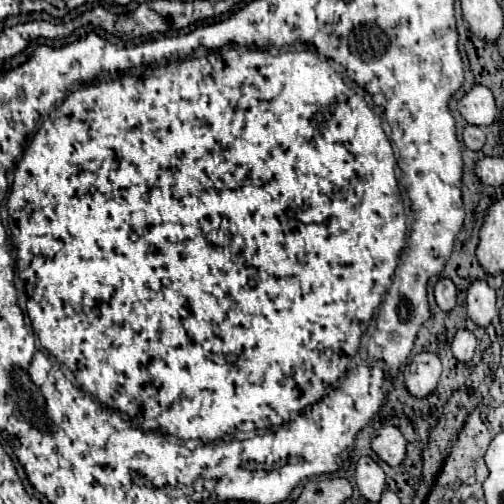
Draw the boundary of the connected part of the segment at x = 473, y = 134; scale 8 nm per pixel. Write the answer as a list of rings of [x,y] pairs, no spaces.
[[[466,125],[466,127],[464,127],[462,141],[464,141],[464,145],[466,145],[468,149],[480,151],[482,145],[484,145],[484,139],[486,139],[486,135],[484,135],[484,129],[482,129],[482,127],[478,127],[478,125]]]

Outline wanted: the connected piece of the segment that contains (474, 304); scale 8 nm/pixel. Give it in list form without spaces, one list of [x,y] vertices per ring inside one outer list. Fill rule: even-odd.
[[[476,279],[466,291],[466,309],[468,317],[476,325],[488,325],[498,313],[496,309],[496,291],[488,285],[486,279]]]

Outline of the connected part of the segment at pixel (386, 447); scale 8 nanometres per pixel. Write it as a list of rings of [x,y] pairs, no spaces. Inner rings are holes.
[[[382,425],[372,435],[372,451],[388,465],[396,467],[402,463],[406,453],[406,441],[398,427],[394,425]]]

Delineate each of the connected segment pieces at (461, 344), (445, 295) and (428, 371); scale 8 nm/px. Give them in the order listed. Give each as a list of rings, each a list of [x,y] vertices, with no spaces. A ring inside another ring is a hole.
[[[460,329],[460,331],[456,331],[454,341],[452,341],[452,353],[460,361],[472,361],[476,345],[478,345],[478,341],[476,341],[474,333],[468,329]]]
[[[438,279],[434,285],[434,297],[442,311],[450,311],[456,305],[456,287],[450,279]]]
[[[418,353],[404,369],[404,385],[414,397],[430,395],[440,379],[440,359],[436,353]]]

